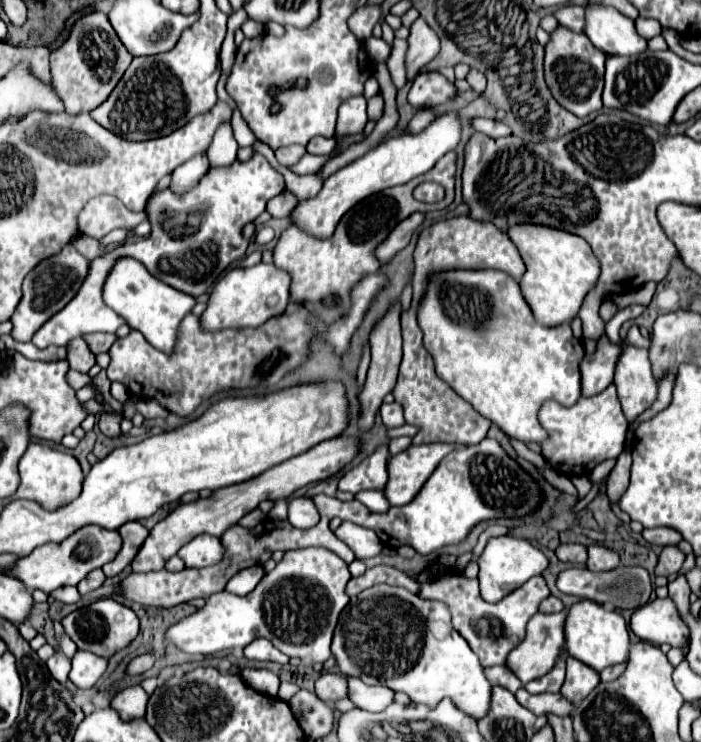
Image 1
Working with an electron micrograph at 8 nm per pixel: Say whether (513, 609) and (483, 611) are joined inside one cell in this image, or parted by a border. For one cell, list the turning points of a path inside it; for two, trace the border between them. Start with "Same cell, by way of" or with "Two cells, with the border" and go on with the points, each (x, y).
Same cell, by way of (498, 613)

